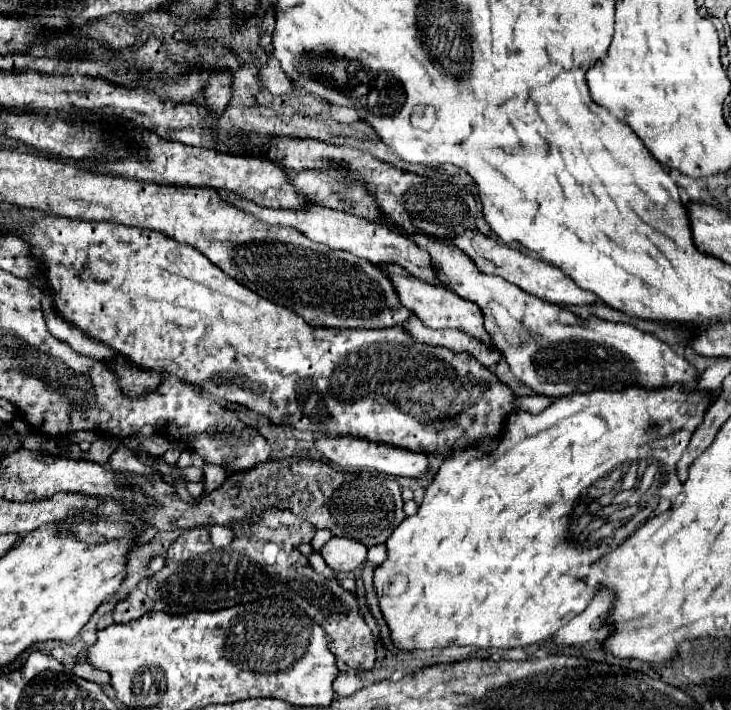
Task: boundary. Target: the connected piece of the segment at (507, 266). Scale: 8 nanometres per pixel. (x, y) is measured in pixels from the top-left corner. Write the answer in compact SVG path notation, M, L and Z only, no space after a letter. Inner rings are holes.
M464 231L454 239L454 245L458 245L464 253L468 253L468 257L472 257L474 265L482 271L482 273L492 273L498 275L502 279L506 279L512 285L518 285L522 291L536 295L544 301L550 303L566 303L566 305L596 305L600 303L600 299L594 293L588 293L586 289L580 289L574 281L568 281L568 277L564 277L564 273L560 273L560 269L552 269L552 265L544 265L544 261L536 255L528 255L522 253L518 249L512 249L508 245L500 245L496 243L496 239L482 235L478 231Z

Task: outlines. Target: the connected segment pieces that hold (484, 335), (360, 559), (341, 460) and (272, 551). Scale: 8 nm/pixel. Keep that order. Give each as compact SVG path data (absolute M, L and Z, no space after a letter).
M382 265L382 269L390 275L398 297L402 301L404 307L412 309L414 315L430 329L458 329L470 337L474 337L476 341L484 343L488 349L492 347L492 337L490 333L484 329L484 315L480 313L478 305L472 305L472 301L464 301L462 297L458 297L456 293L452 293L450 289L444 289L440 285L428 285L422 283L420 279L416 279L414 275L410 275L406 269L400 269L400 265Z
M332 537L322 549L322 557L334 571L354 571L366 563L366 545L346 537Z
M332 435L330 437L318 437L316 447L324 453L326 459L330 459L332 463L336 463L342 469L348 469L348 467L372 467L372 469L388 473L388 475L412 477L412 479L422 479L430 471L426 455L396 449L396 447L390 447L390 445L376 445L376 443L358 439L358 437L332 437Z
M270 509L258 519L244 519L236 525L234 541L226 549L216 549L210 543L210 533L204 527L184 531L168 549L166 565L136 585L136 589L116 603L112 619L118 623L140 619L148 611L166 611L172 615L186 615L190 611L218 611L240 603L256 601L260 597L286 595L296 601L308 617L318 621L326 631L330 651L348 667L372 669L376 661L374 639L364 623L356 595L344 591L336 579L318 575L308 559L294 549L298 543L310 543L314 527L290 511Z

